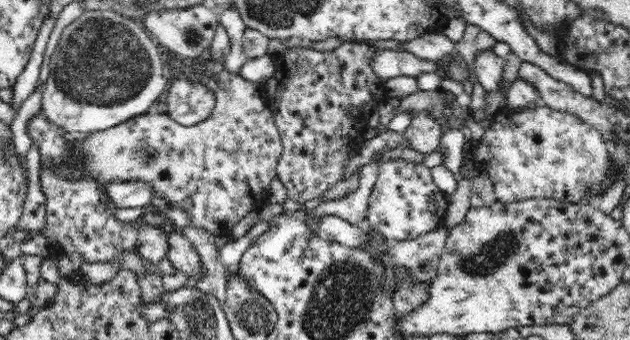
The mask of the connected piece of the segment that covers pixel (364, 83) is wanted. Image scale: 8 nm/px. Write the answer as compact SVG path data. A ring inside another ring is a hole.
M347 41L331 52L319 52L319 50L299 44L290 46L287 52L273 57L275 72L273 77L263 83L267 94L267 104L274 113L275 125L279 129L279 135L283 143L283 152L276 166L276 174L288 191L288 199L301 204L320 197L325 191L333 188L337 182L345 180L347 164L354 155L351 149L351 136L363 131L369 116L375 110L375 96L386 96L386 85L388 80L376 76L372 63L378 52L378 48ZM354 108L359 113L354 118L349 110Z

